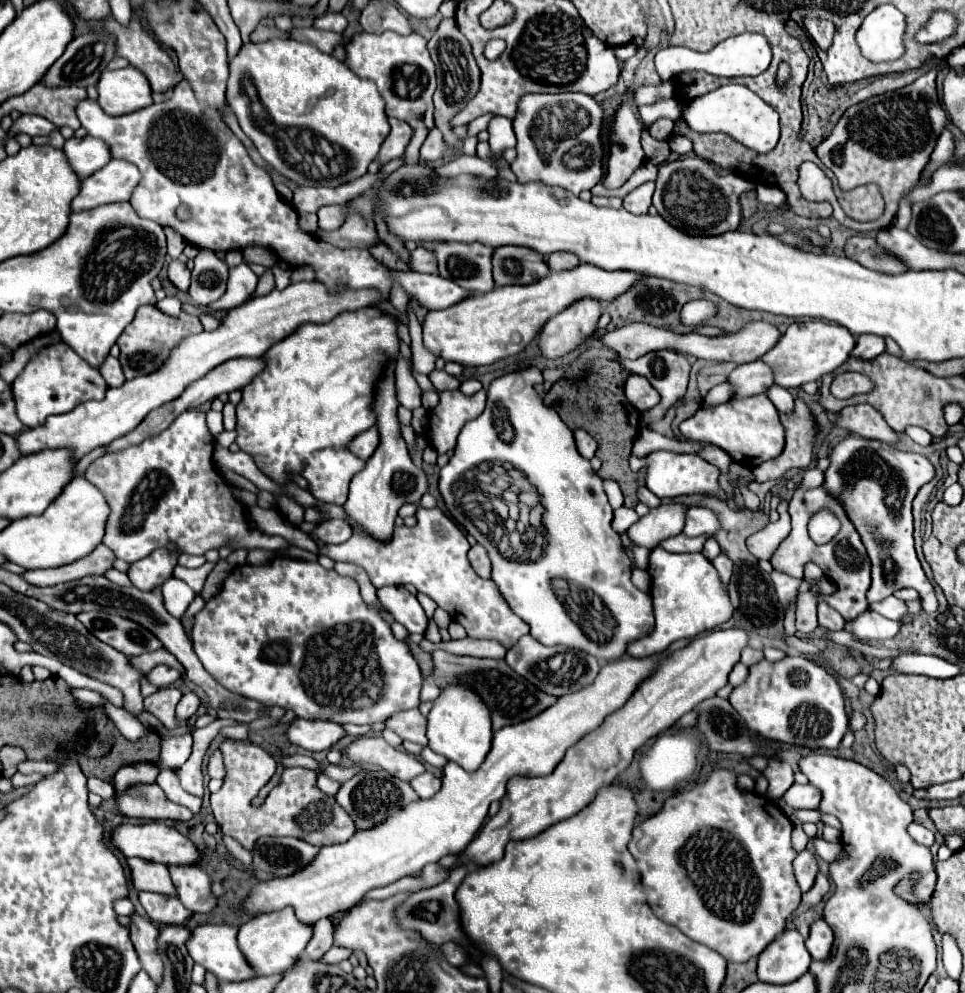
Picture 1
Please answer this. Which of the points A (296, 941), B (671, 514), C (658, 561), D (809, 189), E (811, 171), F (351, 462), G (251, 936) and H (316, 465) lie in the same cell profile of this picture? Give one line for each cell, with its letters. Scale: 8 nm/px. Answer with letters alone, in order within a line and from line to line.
A G
B
C
D E
F H

